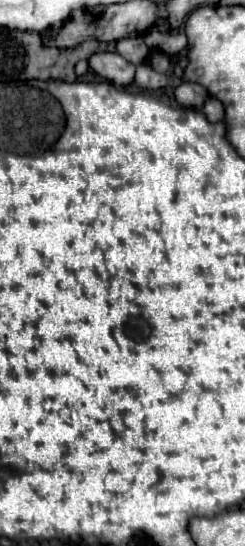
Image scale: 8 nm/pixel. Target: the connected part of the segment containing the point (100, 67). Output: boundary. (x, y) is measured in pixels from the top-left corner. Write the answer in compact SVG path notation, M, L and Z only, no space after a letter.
M96 52L88 58L88 64L96 74L118 86L128 86L134 80L136 66L116 52Z

